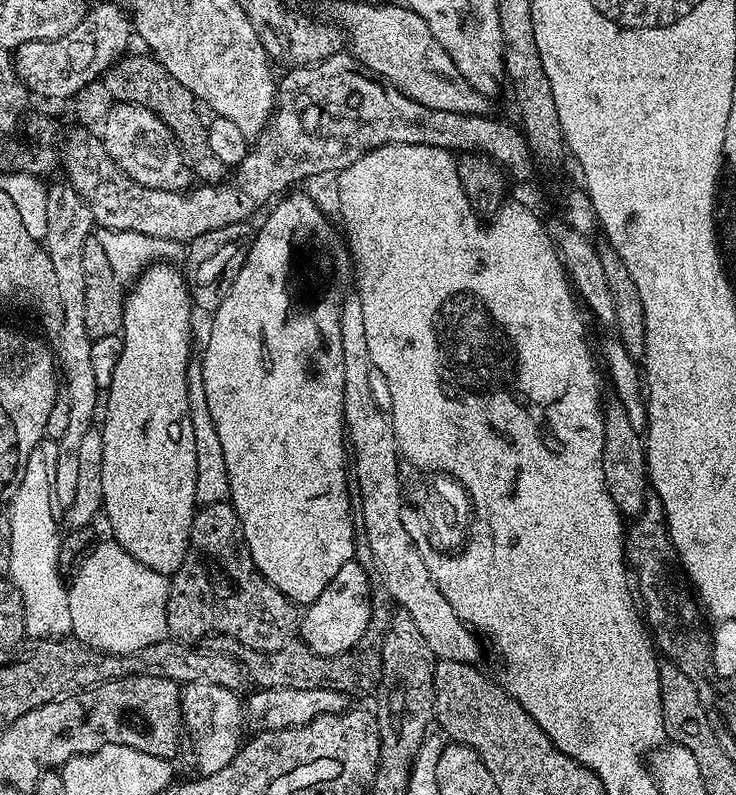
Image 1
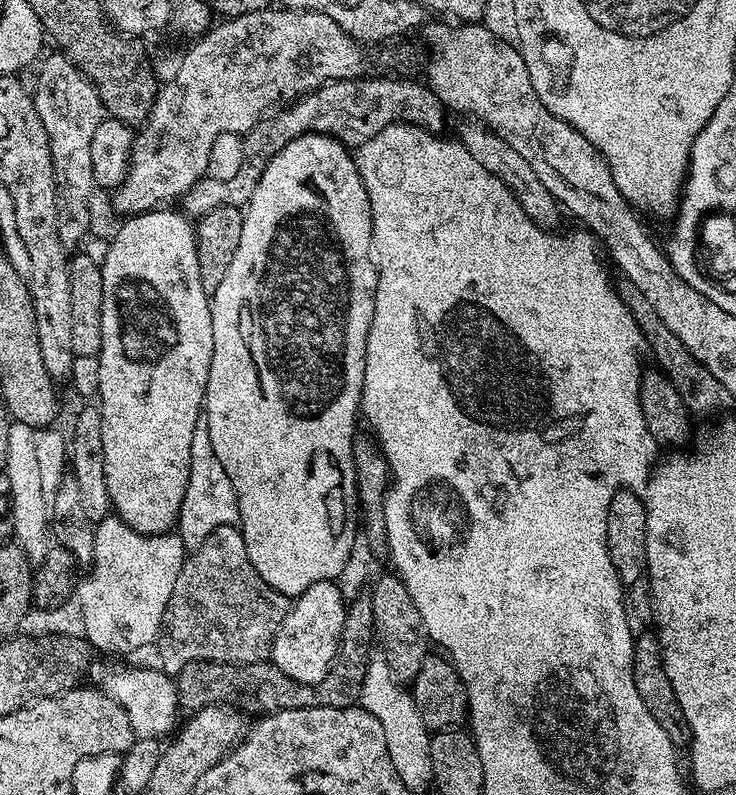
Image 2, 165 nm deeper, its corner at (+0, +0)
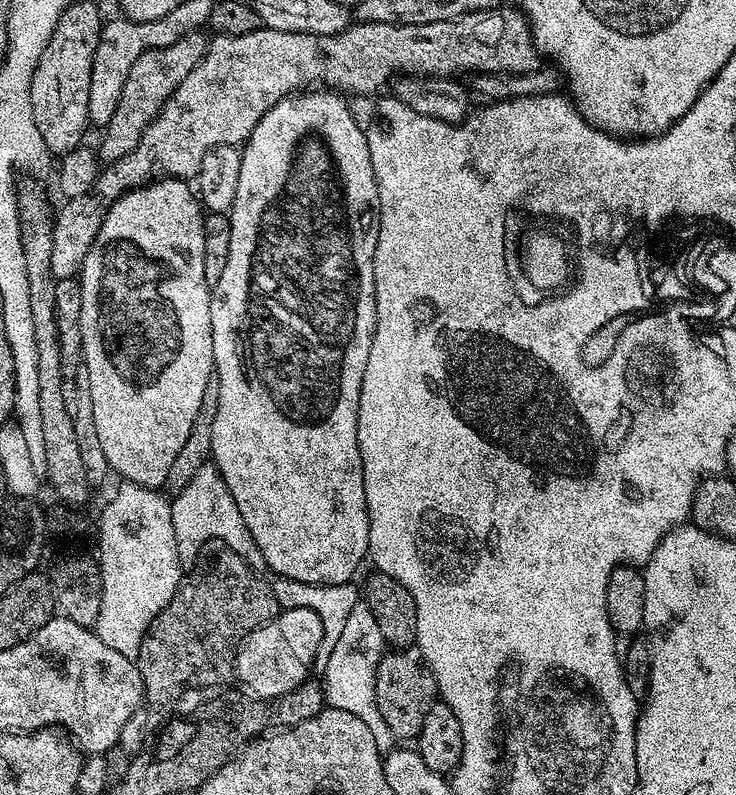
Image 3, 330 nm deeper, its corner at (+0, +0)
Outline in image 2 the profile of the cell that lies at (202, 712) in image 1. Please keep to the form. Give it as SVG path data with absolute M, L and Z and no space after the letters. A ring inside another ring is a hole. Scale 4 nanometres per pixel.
M159 667L108 668L101 674L98 687L107 696L114 698L114 702L118 702L118 706L122 706L122 710L126 710L126 714L130 718L130 726L137 737L164 738L168 731L171 733L177 727L178 693L176 681Z

